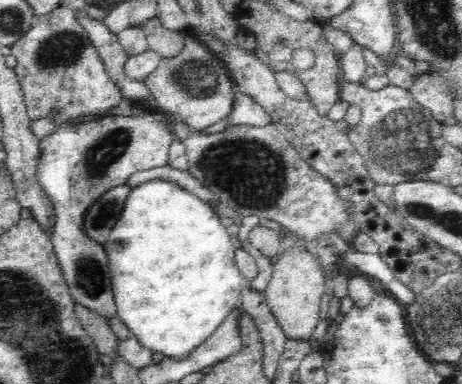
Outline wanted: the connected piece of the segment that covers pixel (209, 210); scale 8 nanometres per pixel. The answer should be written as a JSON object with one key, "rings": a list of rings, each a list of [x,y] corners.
{"rings":[[[148,181],[140,187],[134,187],[130,191],[130,197],[126,201],[126,207],[118,219],[118,223],[114,225],[108,241],[104,243],[106,247],[106,253],[108,253],[108,259],[110,259],[110,277],[112,277],[112,293],[114,293],[114,303],[116,303],[116,309],[118,309],[118,319],[122,319],[122,323],[134,333],[134,337],[138,337],[138,343],[148,349],[150,353],[162,353],[166,355],[166,359],[170,361],[186,361],[190,359],[190,353],[200,347],[208,337],[214,335],[214,331],[226,321],[226,317],[232,313],[232,309],[236,307],[242,307],[242,287],[250,285],[252,281],[246,279],[238,265],[236,265],[236,249],[232,245],[232,237],[228,235],[228,229],[220,223],[220,217],[216,215],[216,209],[204,201],[200,201],[196,195],[188,193],[186,189],[174,185],[174,183],[168,183],[168,181]]]}

